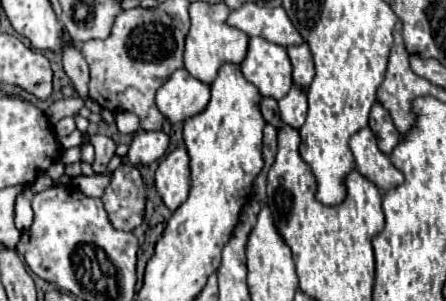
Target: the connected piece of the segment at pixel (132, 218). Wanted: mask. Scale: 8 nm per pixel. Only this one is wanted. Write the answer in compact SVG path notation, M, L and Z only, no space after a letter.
M124 162L110 176L110 184L102 196L108 220L116 230L134 230L144 218L144 182L140 172Z

